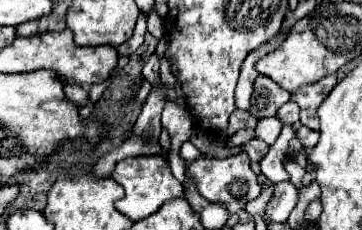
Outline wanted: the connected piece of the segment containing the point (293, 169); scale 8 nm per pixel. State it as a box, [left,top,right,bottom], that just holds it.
[283,156,306,184]

